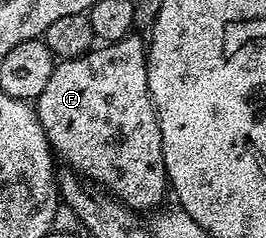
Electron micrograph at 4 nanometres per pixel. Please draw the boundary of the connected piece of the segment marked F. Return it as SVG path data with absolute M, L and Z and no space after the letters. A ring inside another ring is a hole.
M127 36L119 42L99 45L78 58L59 61L48 84L44 84L44 92L40 92L36 99L36 113L46 139L50 141L51 151L61 161L63 158L66 161L63 163L69 169L83 179L91 178L95 187L105 188L118 201L143 212L153 211L159 205L157 202L168 194L168 179L158 114L154 111L154 101L150 98L148 88L148 46L143 39L141 42L134 37Z

